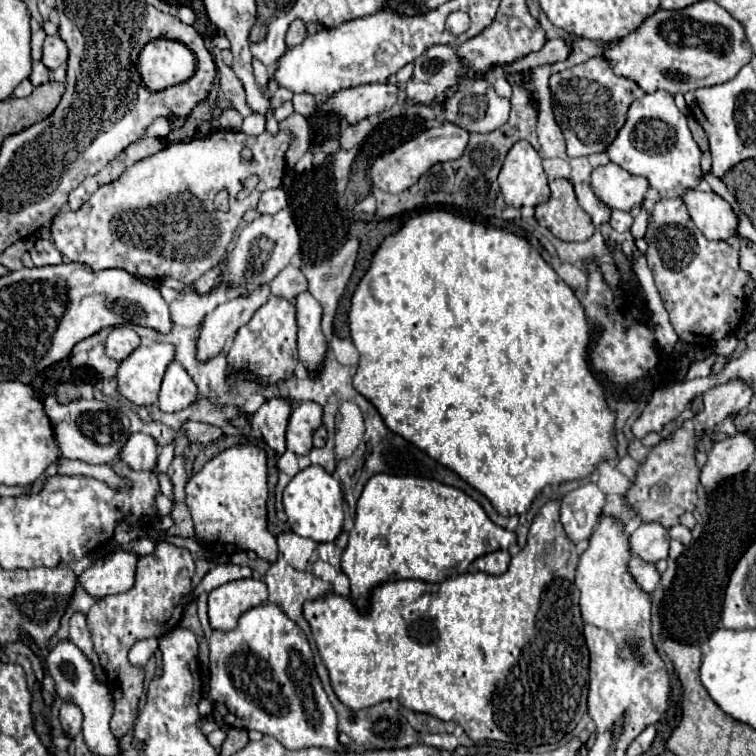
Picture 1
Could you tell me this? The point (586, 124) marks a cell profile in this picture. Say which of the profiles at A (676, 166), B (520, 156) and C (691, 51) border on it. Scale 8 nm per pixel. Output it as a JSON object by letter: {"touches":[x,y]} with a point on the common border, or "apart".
{"A":{"touches":[625,121]},"B":"apart","C":{"touches":[623,76]}}

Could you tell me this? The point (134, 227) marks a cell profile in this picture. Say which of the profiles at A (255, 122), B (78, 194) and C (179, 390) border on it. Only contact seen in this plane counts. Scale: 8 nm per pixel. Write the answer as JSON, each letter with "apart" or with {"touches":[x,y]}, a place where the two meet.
{"A":{"touches":[251,135]},"B":{"touches":[81,205]},"C":"apart"}

